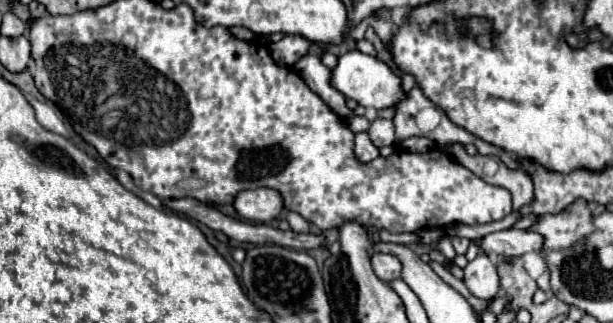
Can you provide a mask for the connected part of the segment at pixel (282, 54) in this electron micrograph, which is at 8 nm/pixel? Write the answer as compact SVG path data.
M286 35L282 41L270 45L270 55L274 57L276 65L294 67L300 61L300 57L308 53L308 47L310 47L310 41L306 41L304 37Z

